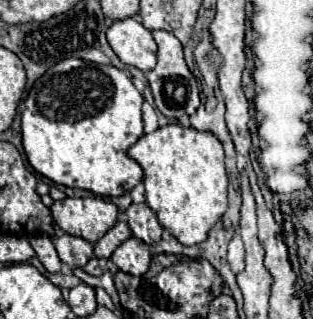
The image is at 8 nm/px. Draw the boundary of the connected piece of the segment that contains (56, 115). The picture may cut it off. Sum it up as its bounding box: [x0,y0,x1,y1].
[21,59,143,197]

